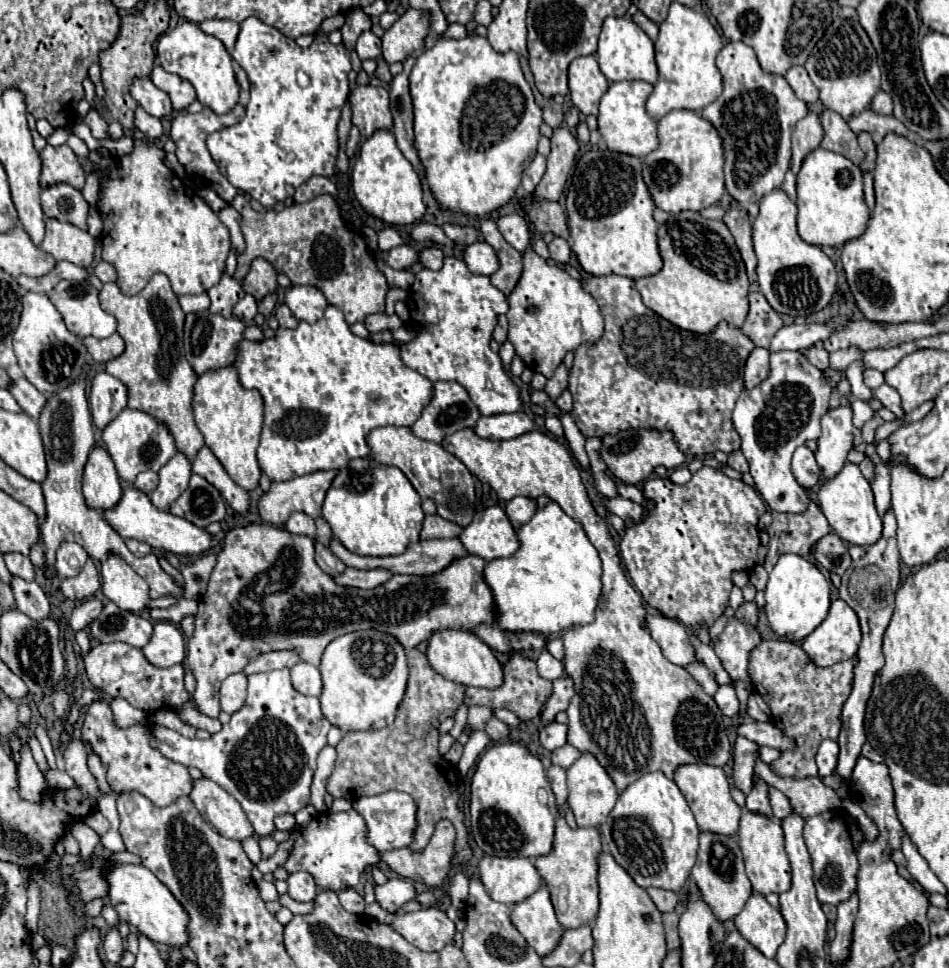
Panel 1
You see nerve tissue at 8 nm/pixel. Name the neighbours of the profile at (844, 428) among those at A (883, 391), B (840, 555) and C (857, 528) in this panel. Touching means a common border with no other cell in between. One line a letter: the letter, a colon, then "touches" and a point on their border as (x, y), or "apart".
A: apart
B: apart
C: touches (836, 473)

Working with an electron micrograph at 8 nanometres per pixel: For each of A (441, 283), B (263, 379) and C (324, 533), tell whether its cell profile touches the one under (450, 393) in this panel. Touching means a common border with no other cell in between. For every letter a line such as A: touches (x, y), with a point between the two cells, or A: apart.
A: touches (465, 391)
B: touches (425, 405)
C: apart

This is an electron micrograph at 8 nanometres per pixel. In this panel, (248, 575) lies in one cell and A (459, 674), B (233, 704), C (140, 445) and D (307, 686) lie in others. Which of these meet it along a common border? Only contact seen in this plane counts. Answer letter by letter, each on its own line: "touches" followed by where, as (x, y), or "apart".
A: touches (448, 628)
B: touches (220, 685)
C: apart
D: touches (310, 663)

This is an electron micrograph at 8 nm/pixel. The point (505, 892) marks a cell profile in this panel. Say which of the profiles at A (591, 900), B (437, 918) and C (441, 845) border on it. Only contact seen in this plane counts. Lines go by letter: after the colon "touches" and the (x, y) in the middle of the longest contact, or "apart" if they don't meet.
A: touches (537, 871)
B: apart
C: apart

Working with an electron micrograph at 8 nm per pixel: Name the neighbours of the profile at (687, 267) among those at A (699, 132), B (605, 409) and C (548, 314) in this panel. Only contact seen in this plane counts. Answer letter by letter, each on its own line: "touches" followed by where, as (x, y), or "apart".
A: touches (684, 210)
B: touches (678, 325)
C: apart

